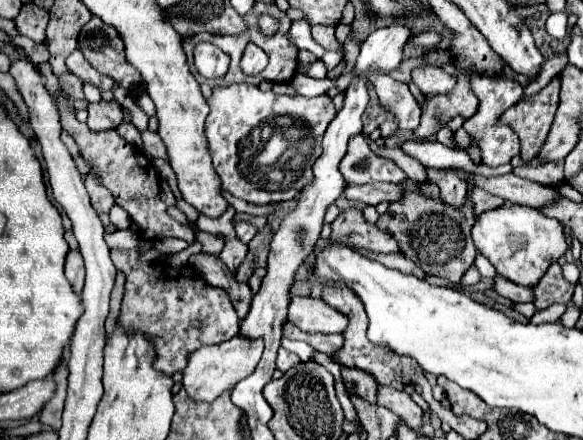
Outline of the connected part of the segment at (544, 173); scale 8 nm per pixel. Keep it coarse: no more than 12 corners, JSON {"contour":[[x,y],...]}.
{"contour":[[564,160],[514,174],[540,184],[562,184]]}

